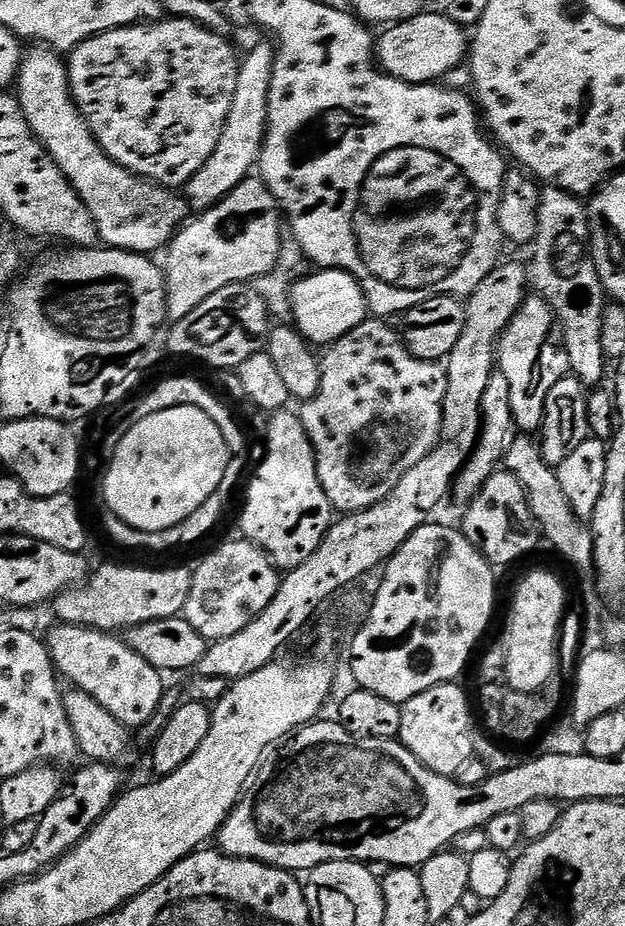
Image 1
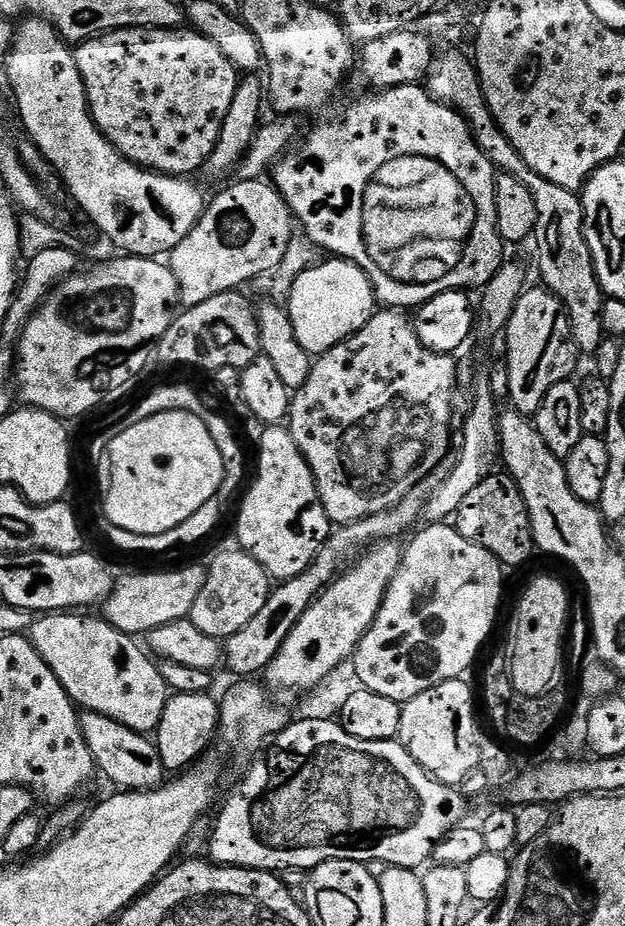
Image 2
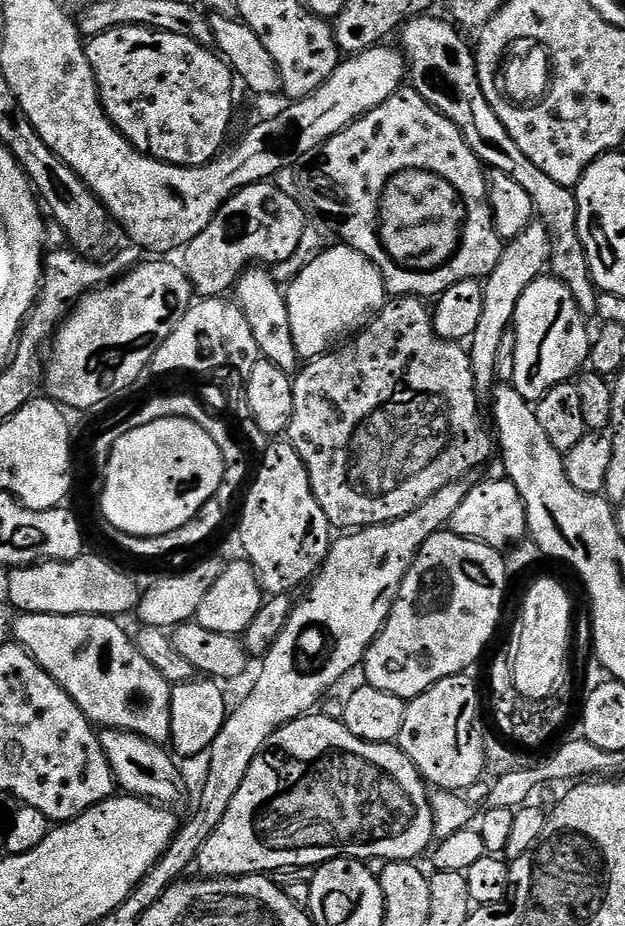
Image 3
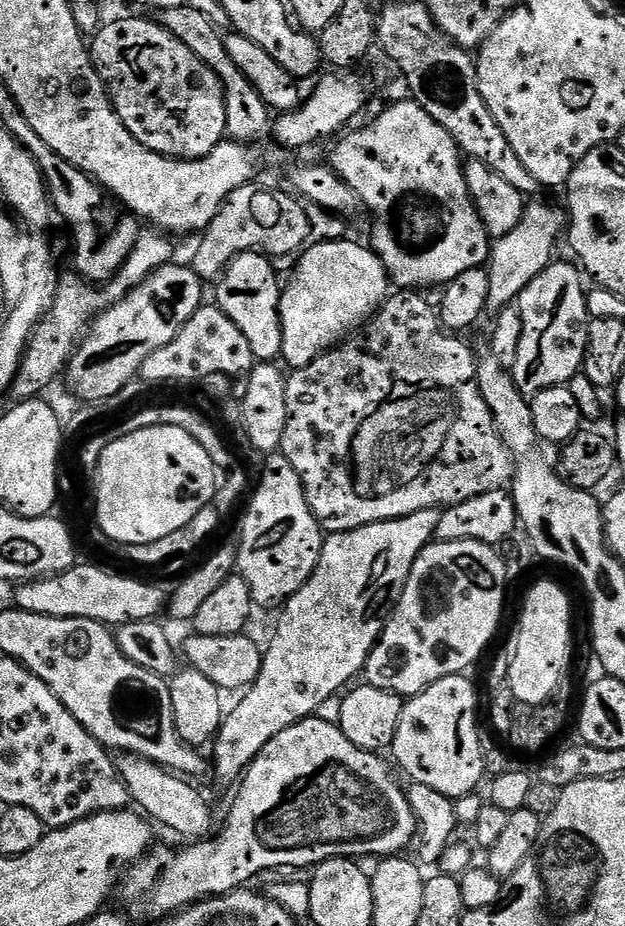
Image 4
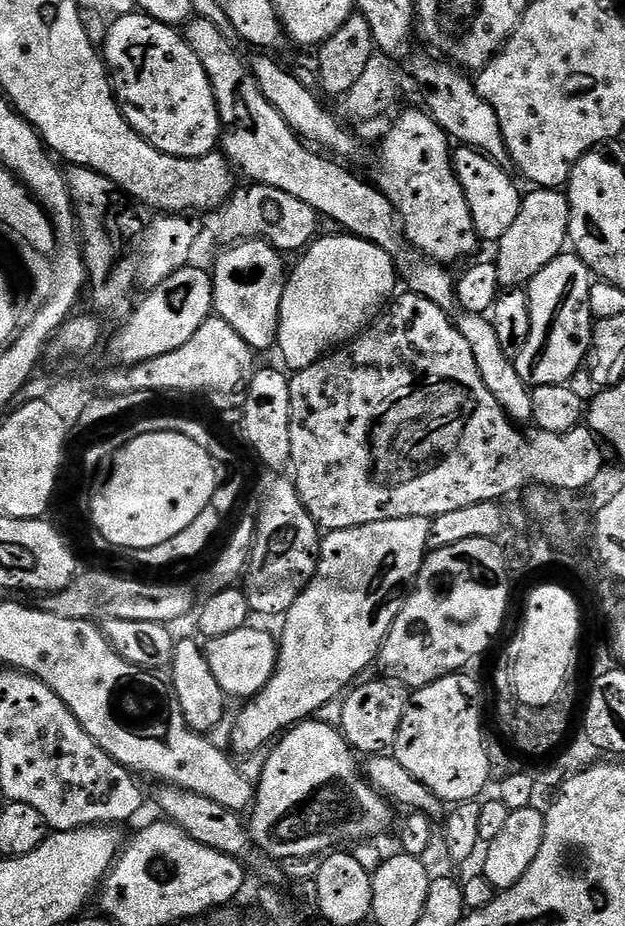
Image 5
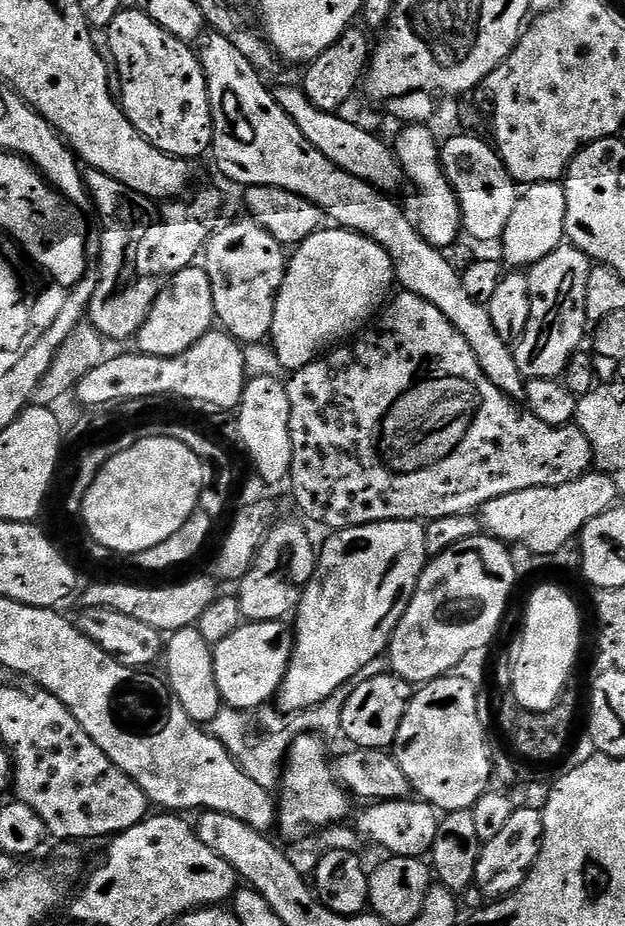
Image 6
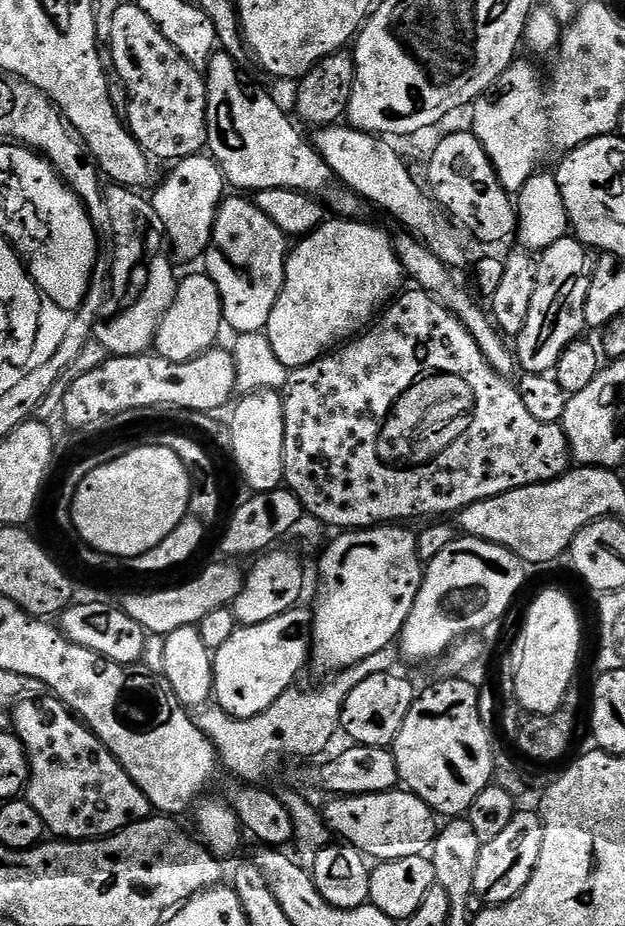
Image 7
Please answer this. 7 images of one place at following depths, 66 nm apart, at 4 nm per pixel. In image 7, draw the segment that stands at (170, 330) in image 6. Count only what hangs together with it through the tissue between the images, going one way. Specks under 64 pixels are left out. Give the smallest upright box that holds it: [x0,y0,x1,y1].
[154,275,225,362]

